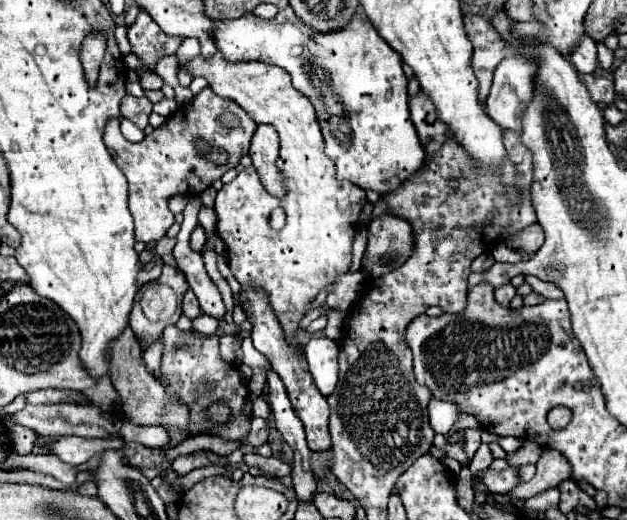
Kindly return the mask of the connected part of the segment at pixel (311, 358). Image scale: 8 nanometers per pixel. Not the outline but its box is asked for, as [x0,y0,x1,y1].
[305,337,339,397]

